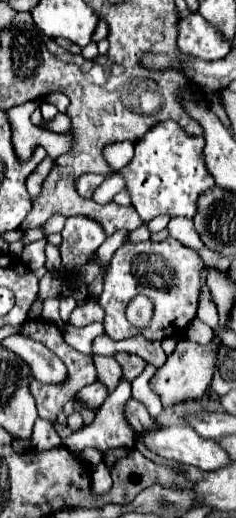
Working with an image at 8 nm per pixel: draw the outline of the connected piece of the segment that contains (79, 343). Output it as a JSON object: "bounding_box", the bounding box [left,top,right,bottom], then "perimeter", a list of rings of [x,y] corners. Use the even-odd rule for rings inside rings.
{"bounding_box":[64,323,104,355],"perimeter":[[[90,323],[86,327],[74,327],[74,325],[64,327],[64,341],[86,355],[92,355],[92,339],[96,339],[98,335],[104,335],[102,323]]]}

